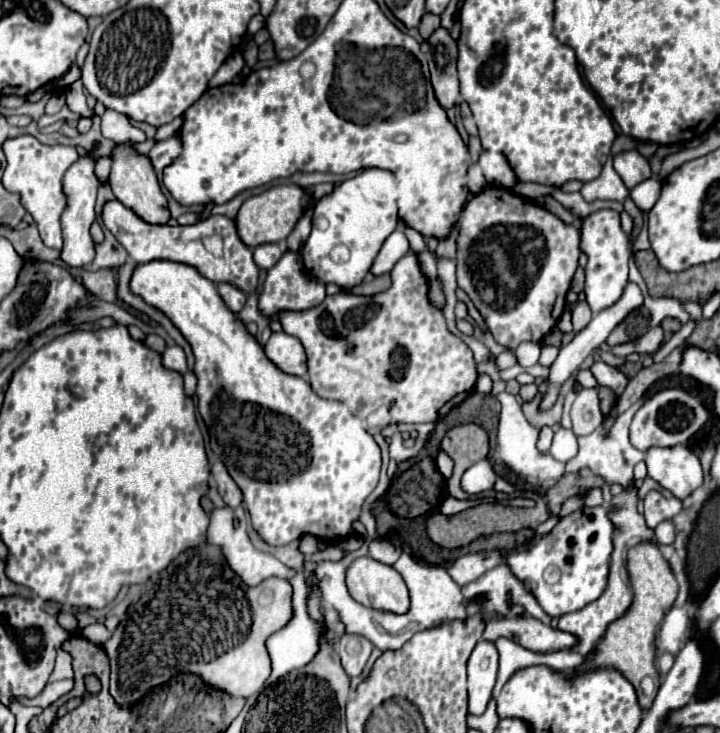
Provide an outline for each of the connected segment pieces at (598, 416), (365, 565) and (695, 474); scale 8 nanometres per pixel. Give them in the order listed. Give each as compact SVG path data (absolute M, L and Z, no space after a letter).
M598 386L596 388L584 388L578 392L572 410L572 424L574 424L574 434L576 436L584 436L594 432L602 420L604 414L600 410L600 400L598 400Z
M370 556L352 562L346 572L346 584L352 598L368 608L394 614L406 614L410 608L408 588L402 576L392 566Z
M685 444L672 448L650 448L646 452L648 476L676 498L684 500L704 482L704 472L695 452Z

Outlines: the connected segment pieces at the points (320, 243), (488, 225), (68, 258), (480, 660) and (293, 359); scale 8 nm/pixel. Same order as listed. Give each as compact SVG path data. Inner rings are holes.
M362 170L354 178L342 182L332 194L324 196L312 214L312 234L302 246L304 268L320 278L324 284L338 284L340 288L352 288L364 280L368 274L386 234L398 226L398 206L396 206L396 182L394 174L388 170ZM344 244L350 250L346 262L334 262L330 252L334 246Z
M488 186L480 194L470 198L458 226L458 286L474 302L494 340L510 350L526 340L540 342L556 326L558 318L564 312L566 294L578 268L578 228L572 224L564 224L558 216L526 198L520 198L512 190L496 186Z
M82 156L68 168L64 176L64 194L68 196L68 208L62 214L62 234L64 234L62 260L70 266L86 266L94 258L94 240L90 236L90 226L96 218L94 214L96 192L98 192L98 178L94 178L94 158Z
M480 640L468 660L468 710L482 714L490 702L498 672L498 650L494 642Z
M274 332L264 346L264 352L286 374L306 376L306 352L298 338L286 332Z

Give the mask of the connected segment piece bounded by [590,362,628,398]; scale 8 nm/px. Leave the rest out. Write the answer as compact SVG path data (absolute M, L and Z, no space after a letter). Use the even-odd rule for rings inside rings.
M594 362L594 366L590 370L592 370L592 374L594 374L594 378L598 380L600 386L612 388L612 392L616 394L616 398L622 396L624 388L628 384L628 378L618 368L608 366L606 362Z

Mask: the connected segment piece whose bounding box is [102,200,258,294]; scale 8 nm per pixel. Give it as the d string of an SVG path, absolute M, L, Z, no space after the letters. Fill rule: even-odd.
M118 200L106 202L102 220L106 228L116 236L116 240L126 248L130 258L134 258L138 264L146 264L152 260L172 260L180 264L194 266L202 276L206 276L212 282L228 282L238 286L242 292L250 294L258 286L258 266L252 260L252 248L248 248L240 238L236 230L236 222L226 216L210 216L206 220L200 220L192 226L150 226L142 222L130 208L122 206ZM222 234L224 246L222 256L214 256L206 246L204 240L210 236Z

